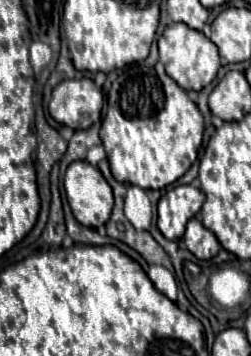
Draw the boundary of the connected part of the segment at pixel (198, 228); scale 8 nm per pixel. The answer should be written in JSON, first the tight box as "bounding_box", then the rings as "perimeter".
{"bounding_box":[183,219,221,259],"perimeter":[[[191,219],[187,223],[187,231],[183,235],[183,241],[185,241],[187,249],[197,259],[213,259],[221,249],[217,237],[209,229],[205,229],[199,219]]]}

